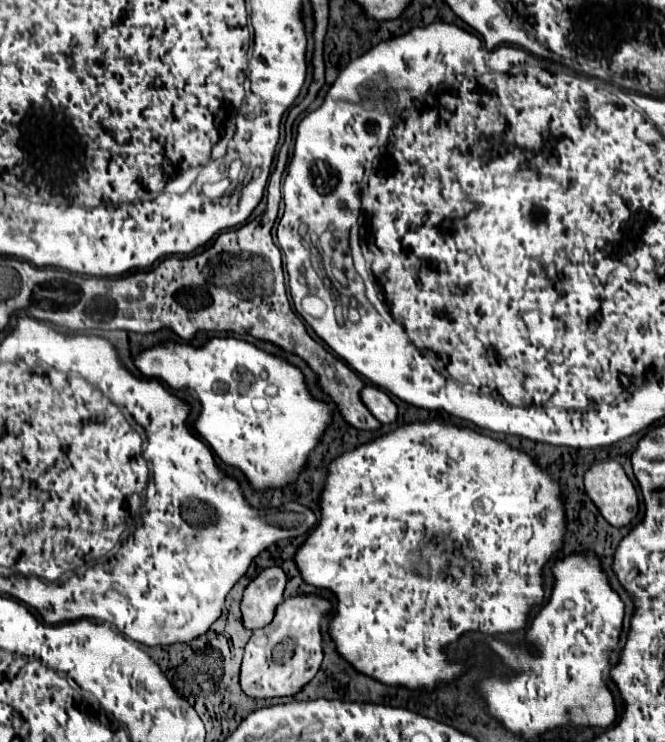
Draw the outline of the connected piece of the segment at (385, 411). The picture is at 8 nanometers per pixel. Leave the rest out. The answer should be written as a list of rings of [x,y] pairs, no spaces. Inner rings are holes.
[[[367,385],[363,391],[361,391],[361,399],[363,403],[369,407],[369,411],[381,421],[381,423],[393,423],[397,419],[397,405],[391,401],[391,397],[375,387],[375,385]]]

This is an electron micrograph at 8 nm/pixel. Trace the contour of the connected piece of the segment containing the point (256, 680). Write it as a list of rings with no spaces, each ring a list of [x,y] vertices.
[[[315,593],[289,595],[279,609],[275,609],[273,621],[253,631],[241,665],[241,687],[249,697],[291,697],[305,683],[309,683],[323,661],[323,621],[331,613],[331,601]]]

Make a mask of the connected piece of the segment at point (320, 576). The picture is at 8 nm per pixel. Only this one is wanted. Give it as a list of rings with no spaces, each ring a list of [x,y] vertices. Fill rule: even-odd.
[[[437,421],[431,423],[411,423],[403,425],[373,443],[365,443],[357,447],[351,453],[343,453],[335,463],[329,465],[329,477],[321,495],[321,523],[317,529],[309,535],[309,539],[299,547],[295,561],[301,571],[301,577],[305,583],[311,583],[319,589],[331,589],[339,603],[337,603],[337,613],[335,619],[329,627],[329,633],[333,641],[337,643],[337,651],[361,673],[385,683],[385,685],[405,685],[409,689],[419,689],[425,687],[431,691],[439,681],[453,681],[463,673],[463,667],[457,663],[449,663],[447,657],[443,655],[443,645],[455,643],[459,639],[459,633],[465,631],[479,631],[485,635],[497,635],[497,633],[507,633],[507,631],[517,631],[525,627],[529,609],[537,603],[543,601],[543,577],[541,571],[545,563],[551,559],[553,551],[561,547],[561,539],[565,533],[565,513],[561,507],[559,499],[559,485],[543,473],[535,461],[525,455],[523,451],[511,449],[509,445],[491,439],[487,435],[479,435],[471,429],[461,429],[455,425],[443,425]],[[445,537],[465,537],[461,541],[461,557],[465,559],[463,567],[461,565],[449,565],[445,571],[437,569],[433,573],[433,565],[429,559],[423,557],[421,545],[425,543],[437,543],[443,545]],[[435,575],[435,583],[429,583],[429,577]]]

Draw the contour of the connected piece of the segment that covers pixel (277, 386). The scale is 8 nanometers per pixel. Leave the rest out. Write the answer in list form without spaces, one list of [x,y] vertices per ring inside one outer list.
[[[211,337],[201,347],[165,339],[155,347],[139,351],[133,363],[145,377],[163,379],[175,391],[197,393],[201,413],[193,423],[195,431],[209,443],[209,447],[213,447],[215,455],[225,465],[239,469],[255,491],[267,491],[283,487],[283,483],[291,483],[291,479],[295,479],[295,475],[303,471],[307,455],[311,455],[311,451],[321,443],[323,431],[327,431],[333,419],[331,405],[323,399],[313,397],[299,367],[289,363],[285,357],[267,353],[243,339]]]

